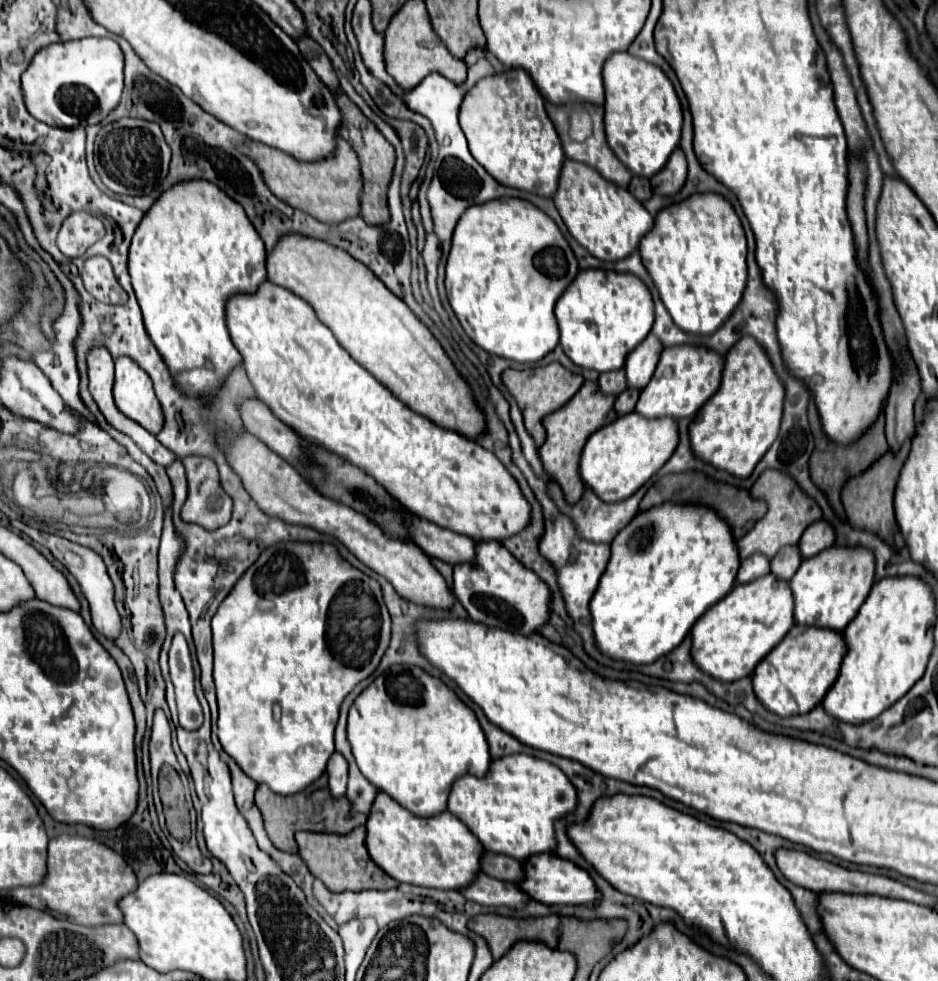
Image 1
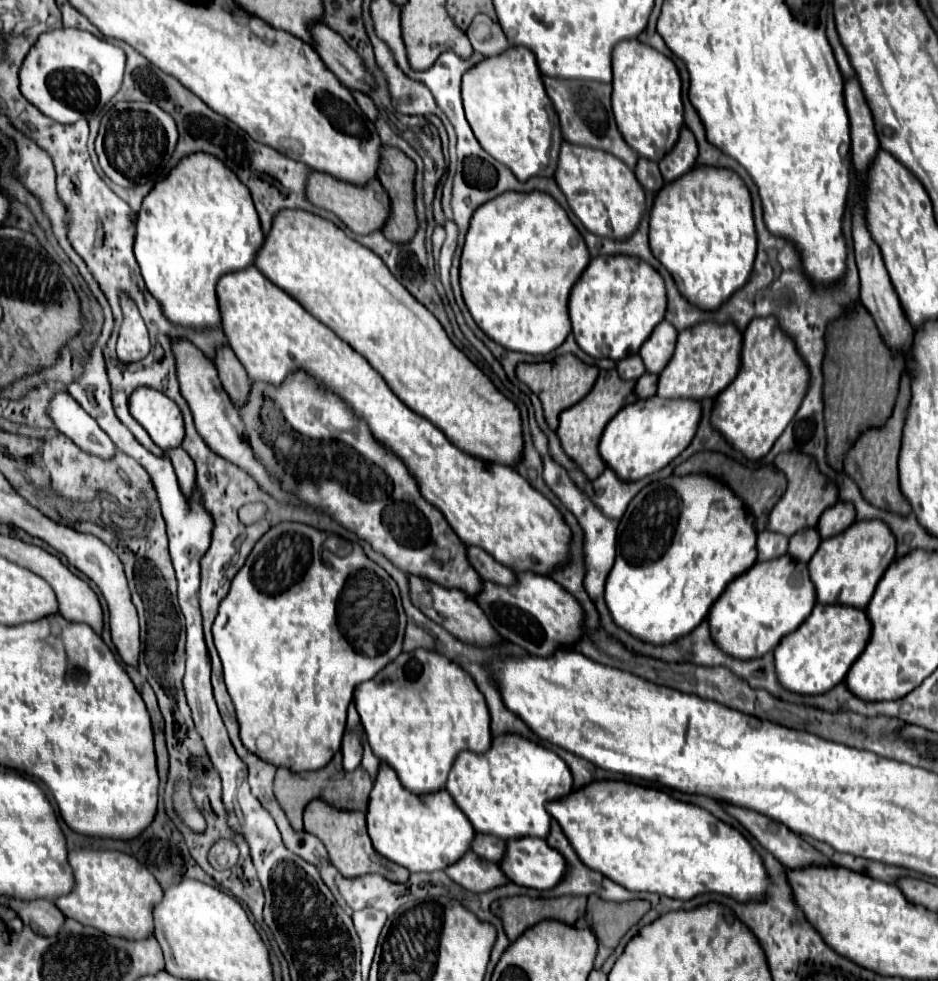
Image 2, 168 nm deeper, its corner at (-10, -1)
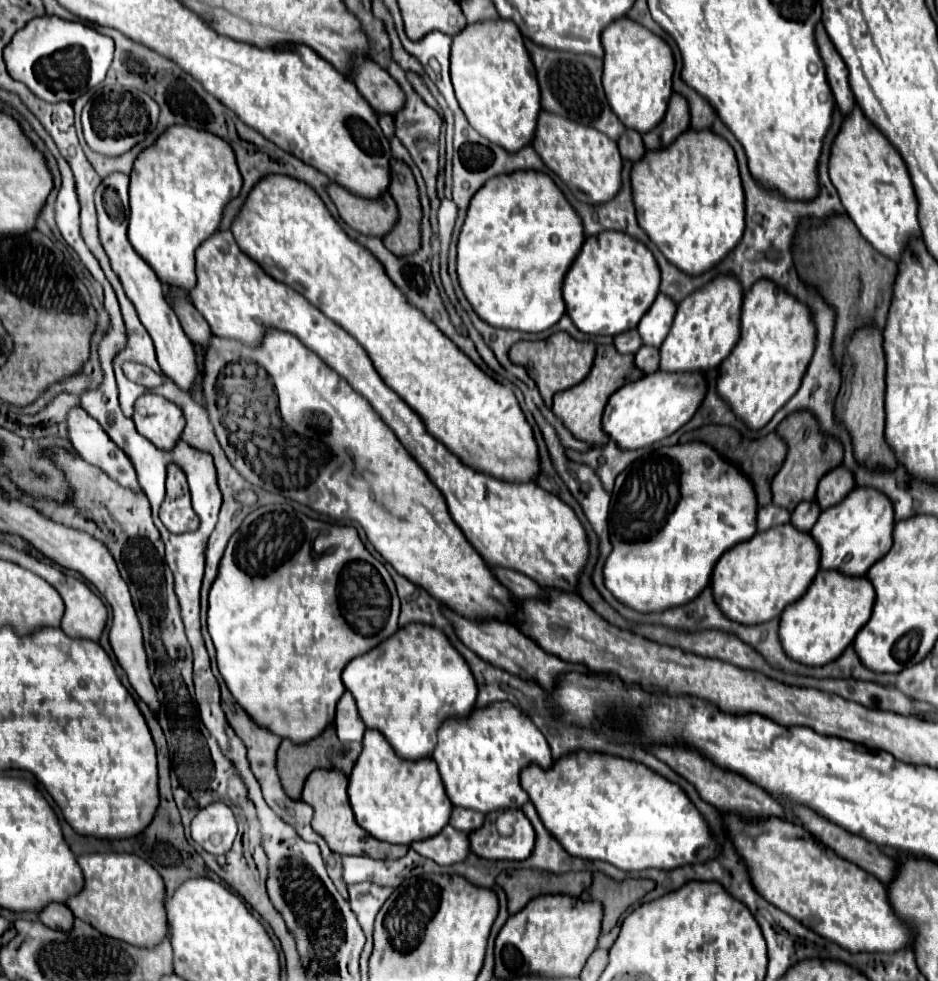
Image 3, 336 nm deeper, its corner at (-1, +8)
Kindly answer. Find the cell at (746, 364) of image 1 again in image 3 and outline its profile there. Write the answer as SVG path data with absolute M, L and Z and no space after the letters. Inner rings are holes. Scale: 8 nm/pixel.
M768 280L746 292L740 316L740 340L720 364L716 392L750 428L764 428L770 418L798 392L814 350L816 328L808 308Z

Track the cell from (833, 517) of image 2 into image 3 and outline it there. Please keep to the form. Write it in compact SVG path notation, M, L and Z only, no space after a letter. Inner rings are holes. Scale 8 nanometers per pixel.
M838 466L818 482L816 502L820 510L826 510L840 504L852 490L854 490L854 478L850 470L846 470L844 466Z

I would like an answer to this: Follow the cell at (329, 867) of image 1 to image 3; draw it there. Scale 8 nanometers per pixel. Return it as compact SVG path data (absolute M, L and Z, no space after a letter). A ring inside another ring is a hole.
M314 770L302 790L302 800L314 808L314 818L312 818L312 828L328 842L330 850L342 856L368 856L368 858L390 858L398 860L402 858L408 848L406 846L392 846L388 842L380 842L372 838L366 830L362 830L352 814L348 794L346 794L348 780L342 772L338 770Z

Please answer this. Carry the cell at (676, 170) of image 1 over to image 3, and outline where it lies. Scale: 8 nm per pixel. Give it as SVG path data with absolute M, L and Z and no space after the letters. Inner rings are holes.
M672 94L664 120L654 130L644 134L642 140L648 150L660 150L660 148L670 146L688 128L690 128L688 102L680 94Z

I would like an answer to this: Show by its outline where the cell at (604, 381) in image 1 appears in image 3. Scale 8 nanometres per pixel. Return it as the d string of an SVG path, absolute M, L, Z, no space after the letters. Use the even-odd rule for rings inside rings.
M628 330L626 334L614 336L614 346L620 354L636 354L642 346L642 340L640 340L636 330Z

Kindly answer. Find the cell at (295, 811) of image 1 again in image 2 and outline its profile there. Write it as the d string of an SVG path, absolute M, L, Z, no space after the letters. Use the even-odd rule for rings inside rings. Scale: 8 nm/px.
M341 751L333 755L333 759L327 763L327 767L321 767L317 771L293 773L287 767L279 767L277 775L275 775L275 797L277 797L279 805L283 807L283 811L287 813L287 819L293 825L293 829L299 829L299 831L303 829L303 809L309 801L325 799L327 803L331 803L333 807L339 807L339 809L365 811L371 787L373 787L373 781L363 767L357 767L355 771L345 771L343 769Z

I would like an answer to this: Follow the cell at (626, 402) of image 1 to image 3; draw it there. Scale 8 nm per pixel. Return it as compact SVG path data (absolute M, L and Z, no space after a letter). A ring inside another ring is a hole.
M642 346L634 354L634 364L644 374L652 374L654 370L658 370L658 350L656 348L650 348L650 346Z

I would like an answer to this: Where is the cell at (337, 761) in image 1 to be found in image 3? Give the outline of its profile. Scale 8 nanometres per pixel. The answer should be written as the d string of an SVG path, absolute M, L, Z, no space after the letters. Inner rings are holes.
M344 692L344 696L338 702L336 708L336 720L334 720L338 738L342 742L362 742L366 726L356 710L356 702L350 692Z

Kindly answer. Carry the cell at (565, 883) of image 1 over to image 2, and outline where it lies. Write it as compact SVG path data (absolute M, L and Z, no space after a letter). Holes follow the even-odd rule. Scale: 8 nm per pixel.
M535 837L509 839L505 855L499 861L499 867L507 875L509 881L513 881L517 885L539 889L539 891L555 887L565 877L565 873L567 873L567 865L565 865L565 859L561 857L561 853L551 849L543 839L535 839Z

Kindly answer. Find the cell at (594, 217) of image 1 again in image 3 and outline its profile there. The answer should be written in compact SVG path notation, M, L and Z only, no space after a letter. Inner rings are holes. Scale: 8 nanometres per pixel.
M542 110L532 148L538 152L542 162L560 176L574 198L582 204L606 204L622 188L622 158L616 142L590 126L576 124L558 114Z

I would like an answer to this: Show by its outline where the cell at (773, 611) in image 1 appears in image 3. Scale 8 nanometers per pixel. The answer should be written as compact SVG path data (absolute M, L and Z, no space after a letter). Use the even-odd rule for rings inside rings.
M786 524L764 534L756 534L748 542L742 542L734 546L734 550L722 554L712 574L712 594L726 618L744 626L756 626L778 618L790 602L800 600L816 574L816 542L810 534L802 534L794 526Z

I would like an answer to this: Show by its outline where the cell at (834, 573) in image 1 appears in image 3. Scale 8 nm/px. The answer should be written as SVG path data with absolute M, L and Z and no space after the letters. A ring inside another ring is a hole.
M872 488L852 490L840 506L822 512L810 530L810 536L820 548L820 570L836 570L852 578L864 576L868 568L892 548L892 530L894 510L890 500Z

